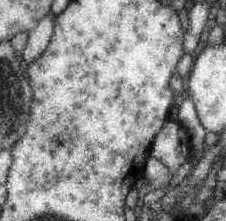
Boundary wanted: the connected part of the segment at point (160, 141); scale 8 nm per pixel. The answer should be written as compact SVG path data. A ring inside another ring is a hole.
M169 121L156 139L152 156L159 158L171 168L171 174L189 162L194 155L193 138L179 122Z

